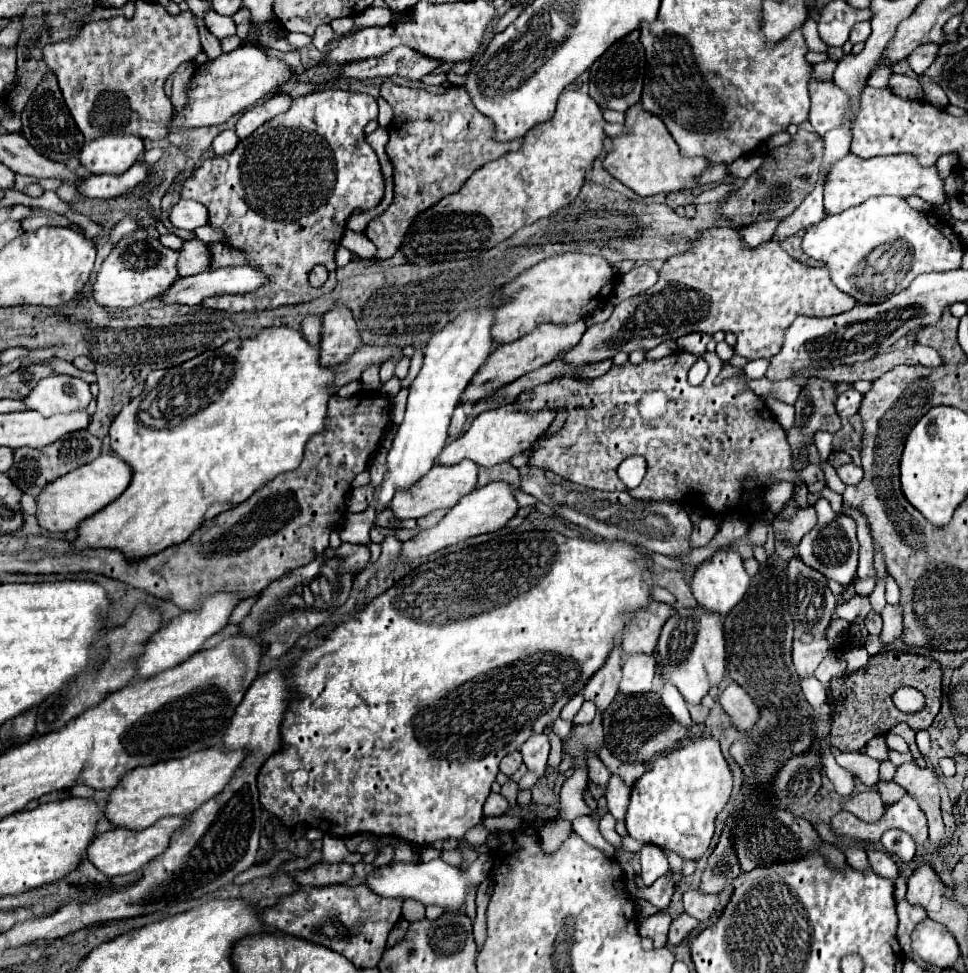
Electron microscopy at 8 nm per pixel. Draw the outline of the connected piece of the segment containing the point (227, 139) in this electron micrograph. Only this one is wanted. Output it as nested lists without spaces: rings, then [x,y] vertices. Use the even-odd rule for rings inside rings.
[[[227,129],[223,133],[219,133],[213,141],[213,149],[217,155],[223,155],[223,153],[231,153],[239,143],[239,137],[235,133],[235,129]]]

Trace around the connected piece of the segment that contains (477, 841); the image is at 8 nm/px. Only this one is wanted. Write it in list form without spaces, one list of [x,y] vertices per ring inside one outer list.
[[[479,823],[479,825],[475,825],[473,829],[469,829],[463,839],[469,841],[471,845],[483,845],[483,843],[487,841],[487,837],[489,837],[489,829],[487,829],[483,823]]]

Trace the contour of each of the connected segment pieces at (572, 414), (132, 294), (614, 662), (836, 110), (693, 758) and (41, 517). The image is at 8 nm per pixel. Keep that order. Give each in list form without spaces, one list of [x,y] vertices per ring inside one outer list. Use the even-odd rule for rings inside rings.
[[[679,351],[659,361],[643,361],[641,365],[625,363],[621,367],[611,367],[605,375],[593,379],[589,385],[581,379],[561,377],[531,391],[523,391],[515,403],[529,407],[531,411],[543,409],[545,405],[555,407],[555,411],[567,409],[567,421],[563,429],[549,439],[537,439],[529,463],[541,469],[551,469],[571,483],[579,483],[599,491],[627,491],[635,499],[643,501],[681,501],[683,505],[707,509],[711,513],[723,513],[727,507],[759,511],[761,489],[749,489],[745,487],[745,481],[749,475],[757,475],[755,485],[765,487],[769,485],[769,473],[777,469],[791,469],[791,449],[785,431],[779,423],[775,423],[775,419],[771,419],[765,401],[761,401],[743,383],[743,379],[733,377],[723,379],[723,383],[717,381],[717,375],[723,367],[723,361],[717,357],[717,353],[703,353],[701,357],[709,363],[709,375],[699,387],[687,383],[687,371],[695,365],[699,357],[687,351]],[[645,391],[663,391],[669,399],[667,413],[653,425],[649,425],[637,411],[639,399]],[[631,455],[641,455],[647,461],[647,473],[641,485],[635,489],[627,489],[617,475],[617,467],[621,465],[621,461]]]
[[[137,227],[135,233],[117,241],[103,261],[95,281],[93,281],[93,299],[103,307],[119,307],[127,309],[133,305],[141,305],[161,293],[165,293],[171,283],[179,277],[177,275],[177,257],[179,253],[173,249],[163,247],[157,239],[147,235],[145,227]]]
[[[615,645],[603,667],[595,671],[595,677],[591,677],[591,681],[587,681],[587,685],[583,687],[583,695],[585,699],[593,701],[599,711],[603,711],[617,695],[619,681],[621,681],[621,647]]]
[[[811,71],[809,77],[809,93],[811,93],[811,111],[809,121],[813,129],[823,135],[823,125],[841,125],[847,115],[847,95],[833,85],[833,81],[821,81]]]
[[[699,737],[657,757],[649,771],[635,781],[625,823],[633,839],[669,847],[683,860],[698,860],[707,851],[715,829],[715,817],[729,801],[733,775],[721,755],[715,737]]]
[[[99,455],[95,461],[55,479],[37,497],[37,521],[51,533],[65,533],[75,529],[83,519],[95,515],[99,509],[115,501],[131,481],[131,467],[117,455]]]

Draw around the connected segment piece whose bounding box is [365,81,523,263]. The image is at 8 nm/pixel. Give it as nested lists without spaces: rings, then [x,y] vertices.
[[[383,81],[379,93],[393,109],[393,121],[387,127],[389,143],[385,151],[393,163],[395,197],[387,211],[375,217],[365,229],[367,239],[371,239],[377,247],[373,259],[377,263],[399,251],[401,241],[417,213],[459,191],[479,167],[509,151],[517,151],[523,143],[523,139],[509,143],[493,141],[493,123],[475,109],[463,87],[449,87],[445,93],[429,93],[425,89]]]

